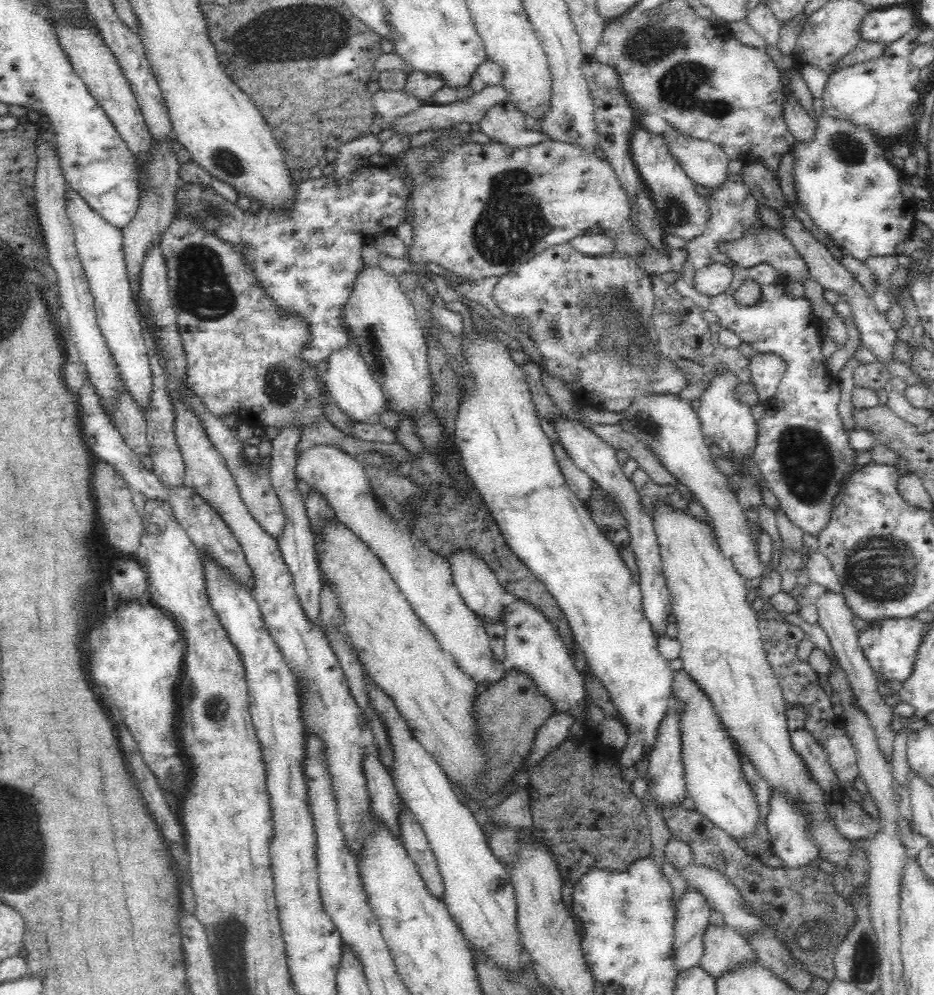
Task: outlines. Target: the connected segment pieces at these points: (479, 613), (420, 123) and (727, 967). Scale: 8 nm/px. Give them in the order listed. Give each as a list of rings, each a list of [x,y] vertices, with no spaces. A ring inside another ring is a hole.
[[[466,549],[452,553],[449,561],[454,584],[464,604],[478,617],[478,621],[482,625],[490,621],[500,621],[509,597],[505,592],[505,588],[498,582],[489,564],[480,559],[474,551],[466,551]]]
[[[486,85],[481,91],[455,103],[437,105],[429,101],[396,119],[391,128],[400,134],[416,135],[423,130],[449,128],[459,122],[478,123],[492,106],[506,100],[508,91],[502,85]]]
[[[710,924],[707,928],[707,932],[704,935],[704,954],[699,966],[708,972],[708,975],[712,975],[716,979],[720,975],[726,974],[726,972],[740,970],[740,968],[744,968],[748,964],[760,963],[747,938],[734,931],[734,929],[730,929],[725,924],[719,927]]]

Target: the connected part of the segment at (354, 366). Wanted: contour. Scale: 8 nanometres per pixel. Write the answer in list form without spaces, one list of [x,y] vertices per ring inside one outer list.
[[[355,348],[338,350],[328,358],[328,370],[324,374],[324,382],[337,407],[347,418],[350,417],[352,422],[373,425],[379,423],[379,417],[383,412],[391,409],[381,386],[375,381],[371,370]]]

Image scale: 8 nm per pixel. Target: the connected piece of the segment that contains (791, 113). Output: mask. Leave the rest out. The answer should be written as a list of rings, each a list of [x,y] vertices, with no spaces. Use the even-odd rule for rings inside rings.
[[[786,99],[783,104],[783,115],[790,133],[798,143],[810,142],[816,134],[817,122],[802,107],[797,99]]]

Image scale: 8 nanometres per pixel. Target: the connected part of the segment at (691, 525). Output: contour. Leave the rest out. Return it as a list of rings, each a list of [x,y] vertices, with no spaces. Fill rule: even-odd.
[[[658,500],[654,504],[654,511],[650,511],[649,514],[652,515],[654,532],[660,547],[664,580],[672,595],[671,612],[676,617],[677,639],[681,646],[679,658],[683,660],[683,670],[712,702],[722,725],[740,747],[742,752],[738,754],[750,759],[756,767],[756,771],[766,779],[772,791],[780,791],[799,800],[799,806],[805,812],[809,812],[807,818],[810,818],[812,835],[816,835],[815,842],[819,846],[819,856],[823,860],[836,864],[839,871],[849,873],[835,872],[832,874],[835,891],[845,899],[848,898],[852,890],[856,890],[864,880],[869,879],[870,865],[866,858],[866,850],[854,849],[852,841],[843,838],[838,833],[835,822],[829,820],[828,813],[826,813],[824,795],[822,795],[820,785],[816,785],[816,781],[812,781],[805,765],[790,746],[791,739],[787,728],[786,703],[782,688],[768,662],[759,629],[761,619],[758,612],[752,607],[752,603],[746,598],[748,590],[744,578],[738,574],[731,560],[722,554],[717,536],[708,522],[699,520],[683,510],[676,510],[675,506],[665,500]]]

